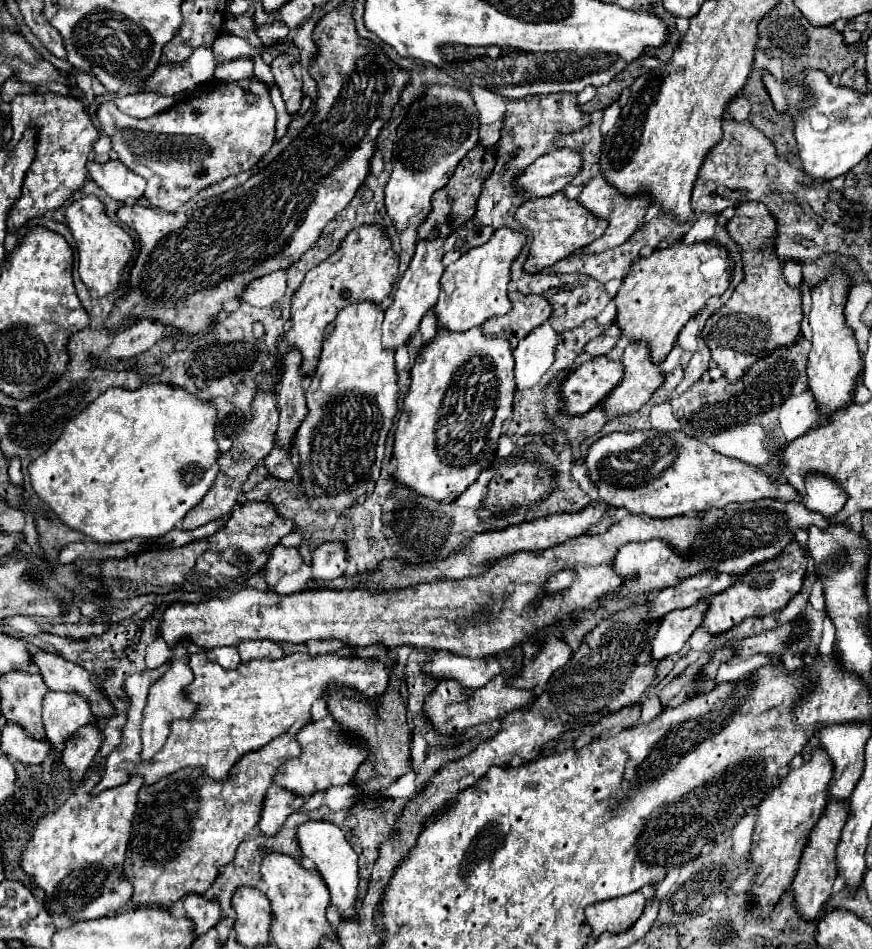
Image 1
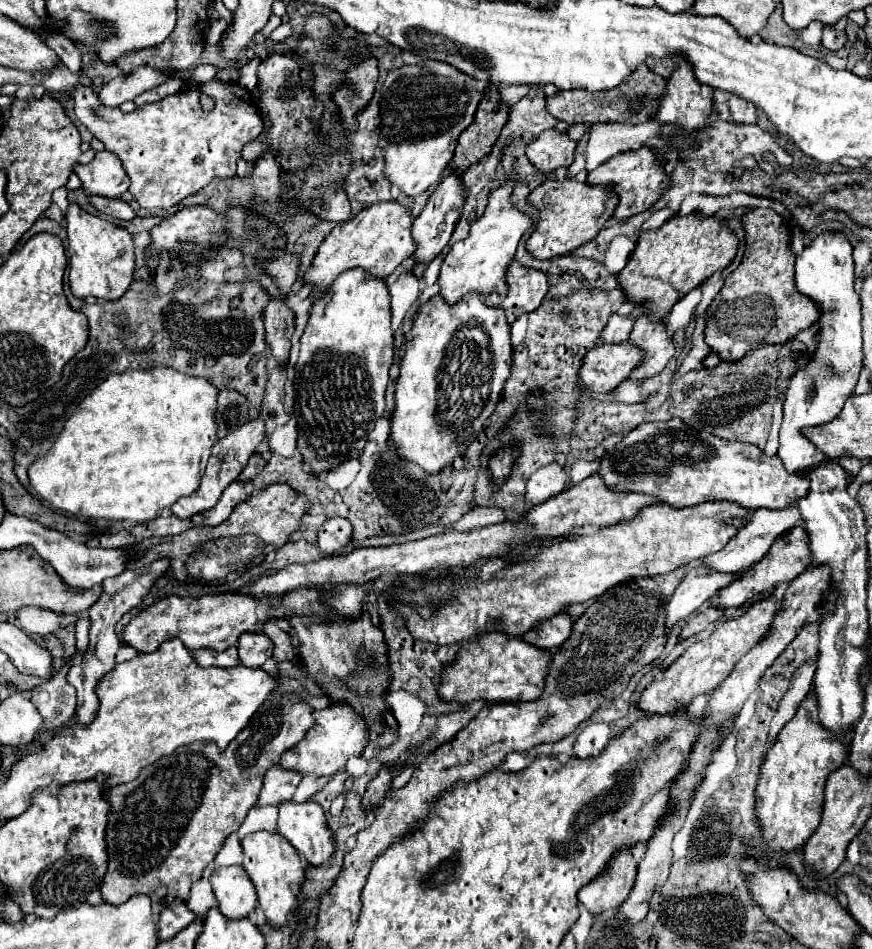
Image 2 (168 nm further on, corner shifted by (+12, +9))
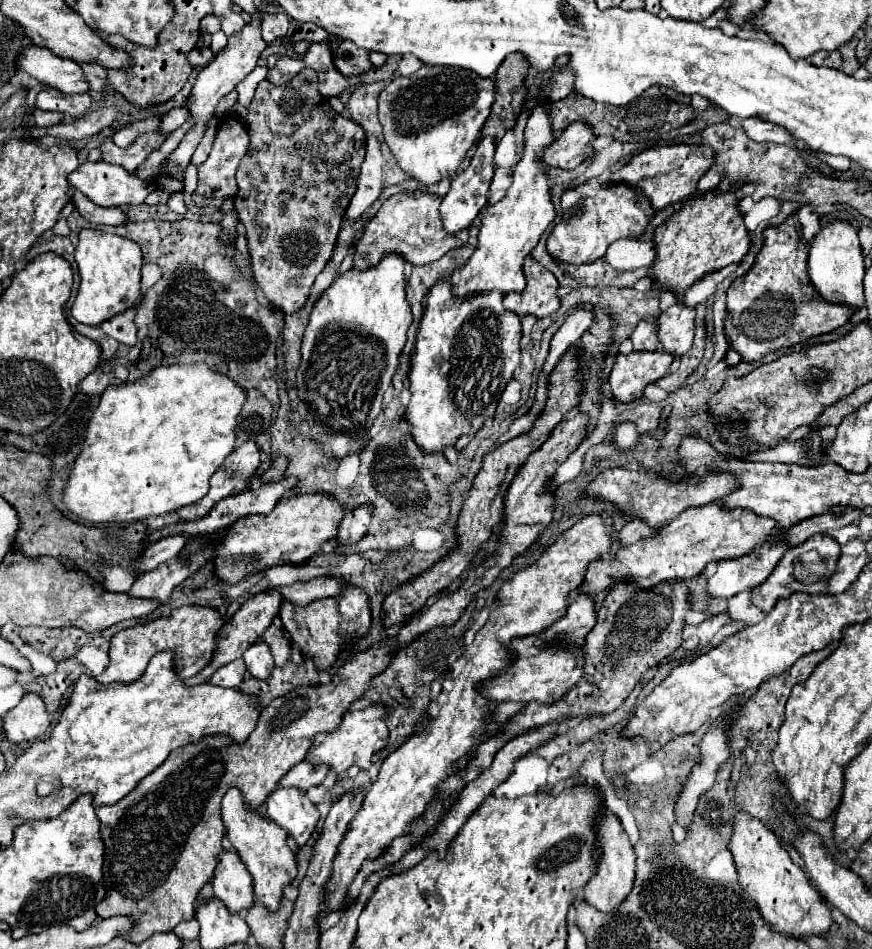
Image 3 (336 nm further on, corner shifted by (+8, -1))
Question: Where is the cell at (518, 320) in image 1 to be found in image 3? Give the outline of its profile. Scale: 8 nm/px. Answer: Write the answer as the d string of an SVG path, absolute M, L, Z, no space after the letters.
M529 257L523 265L527 287L521 293L507 293L505 295L505 307L515 311L519 317L523 315L535 315L535 317L547 317L555 313L561 307L561 299L557 295L557 279L551 271L547 271L539 261Z

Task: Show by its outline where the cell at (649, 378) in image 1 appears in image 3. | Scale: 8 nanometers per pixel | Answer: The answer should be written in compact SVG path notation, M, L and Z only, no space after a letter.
M675 303L657 319L659 333L659 351L667 351L673 355L683 355L693 345L695 335L695 309L683 303Z

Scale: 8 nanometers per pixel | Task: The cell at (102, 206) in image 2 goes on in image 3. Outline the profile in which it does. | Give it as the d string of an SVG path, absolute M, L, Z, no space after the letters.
M73 191L71 195L71 203L73 207L79 211L79 215L91 223L97 225L119 225L125 221L125 215L121 213L119 207L99 207L95 203L91 203L83 193Z

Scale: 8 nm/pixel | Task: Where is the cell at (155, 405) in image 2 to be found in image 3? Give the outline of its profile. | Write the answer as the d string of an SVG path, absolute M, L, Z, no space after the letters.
M195 363L195 365L161 365L151 369L149 375L137 379L135 383L123 383L123 385L111 385L107 387L107 391L103 391L101 399L99 399L99 407L95 409L91 421L89 421L89 429L87 429L87 437L81 445L81 453L71 469L63 499L67 509L81 521L81 523L89 523L89 525L97 525L97 523L125 523L125 521L143 521L151 515L165 515L169 511L177 511L179 507L191 505L195 501L199 501L201 497L207 495L209 491L209 479L211 475L223 465L225 457L235 449L235 427L237 427L237 415L243 409L243 403L247 399L247 391L237 385L233 379L229 379L227 375L221 375L217 371L211 371L205 363Z

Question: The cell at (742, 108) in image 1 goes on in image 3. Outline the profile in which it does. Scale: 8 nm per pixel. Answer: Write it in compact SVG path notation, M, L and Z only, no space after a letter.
M745 119L743 121L745 133L755 141L771 141L771 143L797 143L785 129L775 123L767 123L763 119Z

